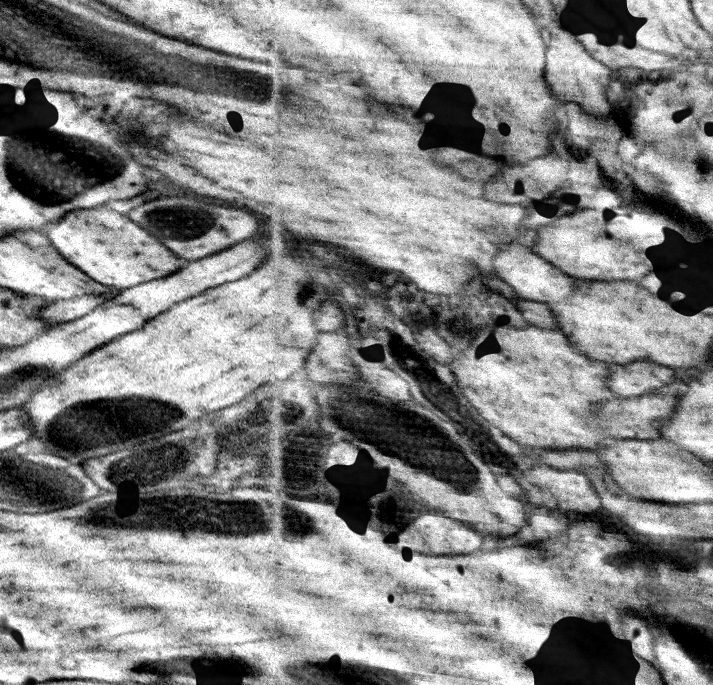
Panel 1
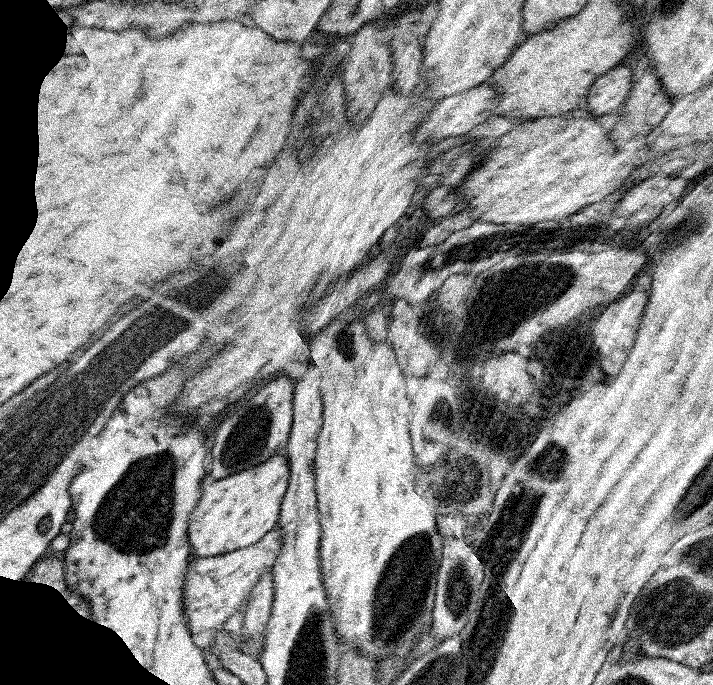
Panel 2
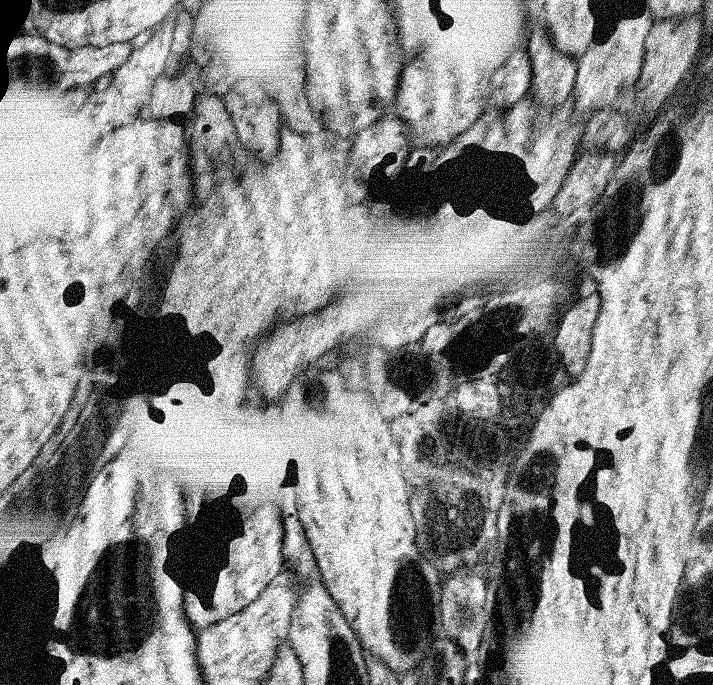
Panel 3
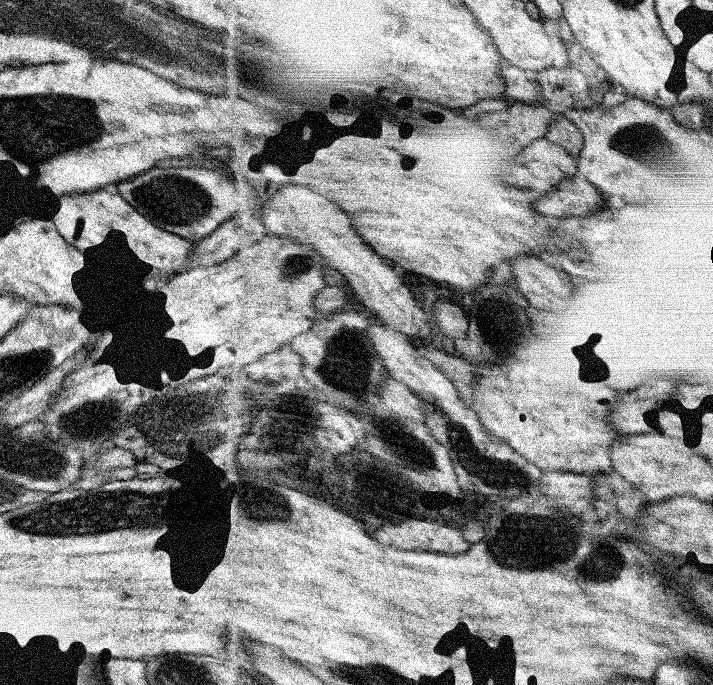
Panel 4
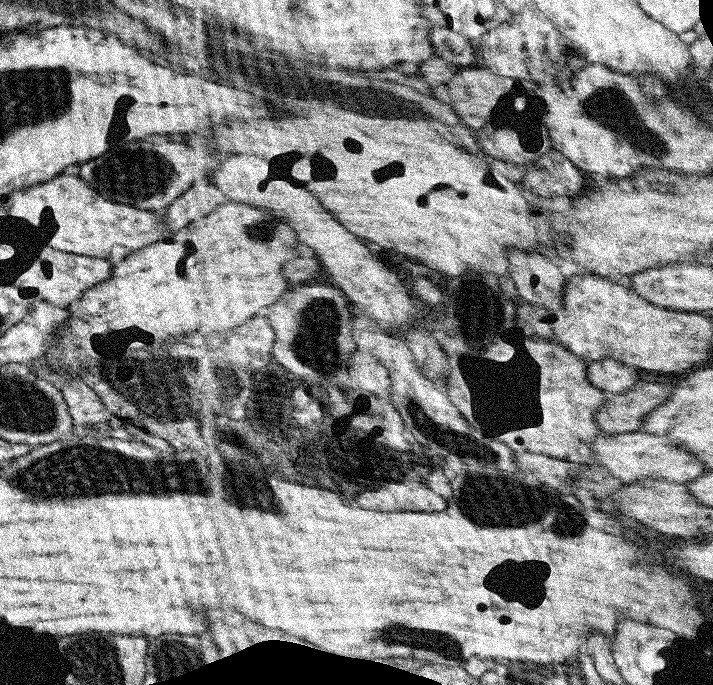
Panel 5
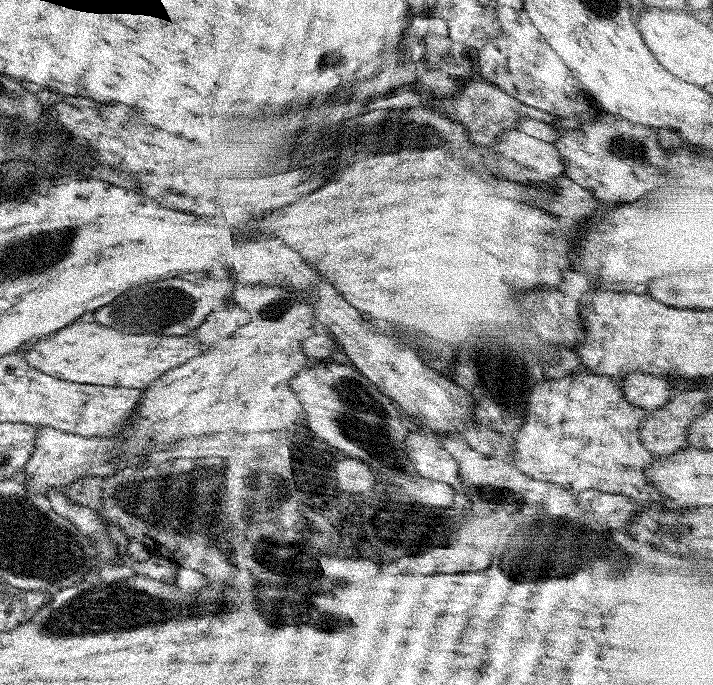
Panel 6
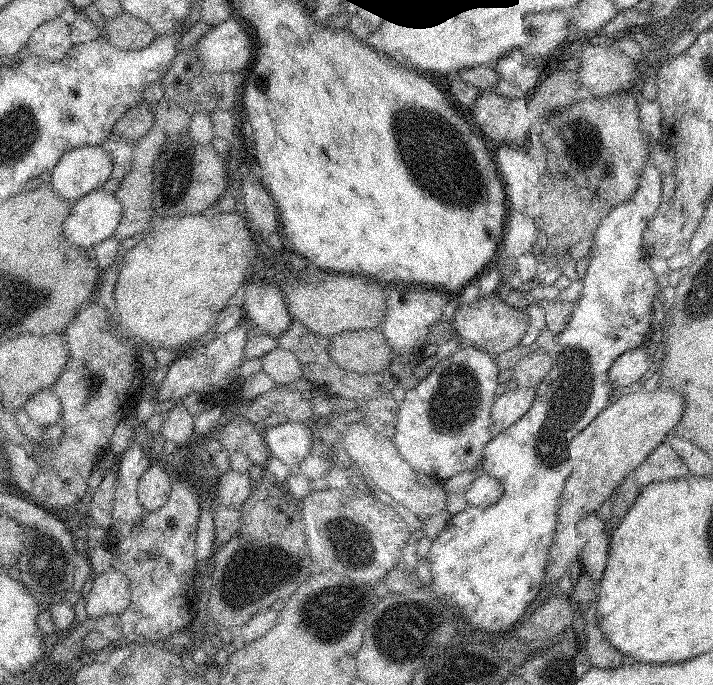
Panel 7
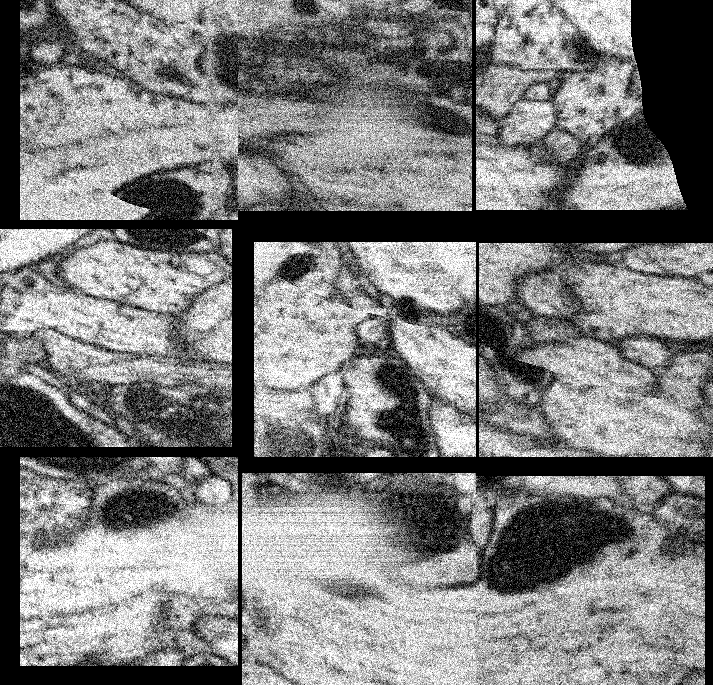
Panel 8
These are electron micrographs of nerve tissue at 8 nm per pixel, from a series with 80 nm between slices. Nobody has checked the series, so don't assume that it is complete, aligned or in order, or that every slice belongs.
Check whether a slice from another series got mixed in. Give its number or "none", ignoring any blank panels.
7

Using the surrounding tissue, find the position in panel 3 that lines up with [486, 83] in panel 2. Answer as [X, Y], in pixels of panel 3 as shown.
[379, 127]

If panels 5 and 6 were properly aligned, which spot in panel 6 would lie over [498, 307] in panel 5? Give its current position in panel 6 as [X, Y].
[511, 356]

